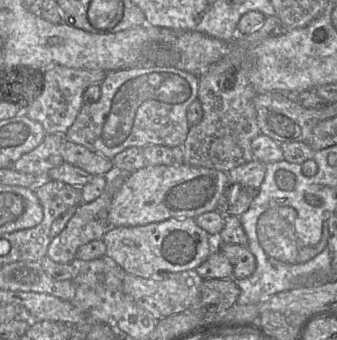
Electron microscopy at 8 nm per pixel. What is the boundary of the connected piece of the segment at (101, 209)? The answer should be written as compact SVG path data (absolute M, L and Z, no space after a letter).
M114 170L105 175L106 185L101 195L89 203L81 203L73 216L68 221L61 233L54 237L46 251L46 257L60 264L71 263L75 260L76 251L82 245L91 241L102 240L102 237L110 228L108 215L111 202L126 179L127 174Z

